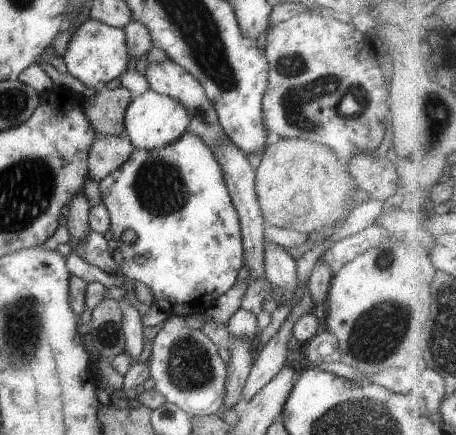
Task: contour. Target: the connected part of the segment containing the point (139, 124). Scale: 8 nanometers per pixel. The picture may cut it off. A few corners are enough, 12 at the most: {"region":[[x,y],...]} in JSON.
{"region":[[146,89],[123,118],[134,149],[178,140],[189,123],[183,104]]}

